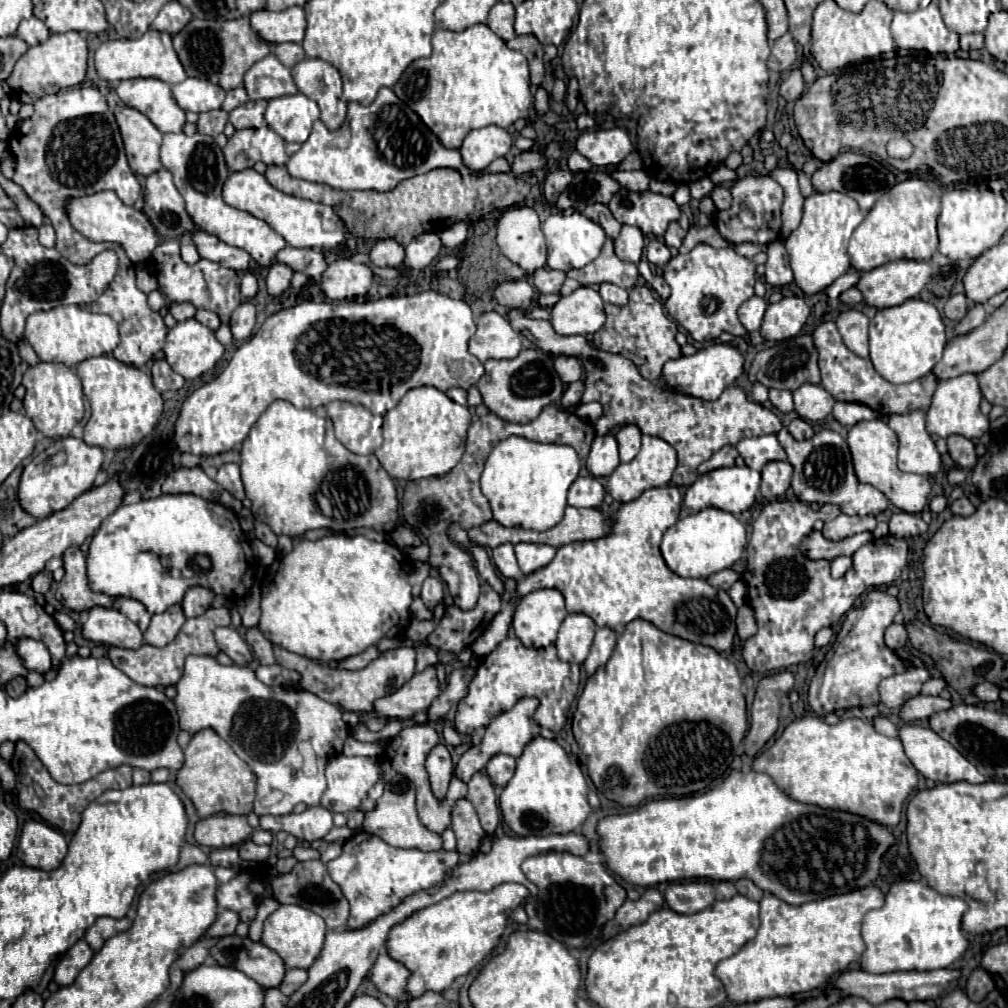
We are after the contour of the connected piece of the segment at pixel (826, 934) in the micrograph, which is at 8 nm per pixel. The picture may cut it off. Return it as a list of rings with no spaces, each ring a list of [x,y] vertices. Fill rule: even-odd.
[[[877,886],[863,888],[861,892],[849,892],[845,896],[829,896],[823,900],[813,900],[803,906],[789,906],[777,896],[765,892],[761,898],[761,926],[757,936],[741,948],[731,958],[725,958],[717,964],[715,976],[725,984],[727,998],[736,1004],[757,1002],[763,998],[773,996],[795,996],[795,994],[807,994],[815,988],[823,988],[829,982],[833,982],[835,976],[849,970],[853,962],[857,962],[863,952],[865,944],[861,940],[861,920],[863,916],[873,910],[881,908],[885,904],[885,894]]]

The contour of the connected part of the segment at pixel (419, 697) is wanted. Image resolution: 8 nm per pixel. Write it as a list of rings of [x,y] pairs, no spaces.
[[[429,666],[423,672],[415,674],[403,688],[397,692],[375,700],[373,708],[379,718],[385,720],[409,720],[417,712],[429,708],[429,704],[441,694],[435,668]]]

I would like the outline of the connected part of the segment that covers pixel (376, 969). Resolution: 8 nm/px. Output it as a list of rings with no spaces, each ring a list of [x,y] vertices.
[[[381,952],[377,962],[371,968],[371,982],[377,986],[379,992],[385,992],[399,1002],[407,1002],[407,982],[411,978],[411,970],[405,968],[401,962],[393,960],[387,952]]]

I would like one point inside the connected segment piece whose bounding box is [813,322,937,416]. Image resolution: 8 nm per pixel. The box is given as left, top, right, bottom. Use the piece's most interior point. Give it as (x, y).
(848, 378)

